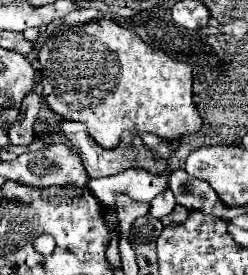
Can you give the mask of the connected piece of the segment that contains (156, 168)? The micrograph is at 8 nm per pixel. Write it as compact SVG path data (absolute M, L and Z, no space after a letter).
M60 121L60 123L58 123L58 133L60 133L62 137L68 137L70 143L72 143L76 149L80 149L82 163L84 163L84 167L86 167L88 177L92 177L92 179L110 177L110 175L122 173L122 171L126 171L126 169L144 169L144 171L148 169L150 173L162 173L162 171L168 169L168 163L156 163L154 157L152 157L152 153L148 153L148 147L140 141L140 137L136 137L136 135L132 135L132 133L124 133L124 139L120 141L120 145L118 145L116 149L104 149L104 147L100 147L100 145L88 135L88 131L84 129L84 125L74 127L74 123L70 123L70 121Z

